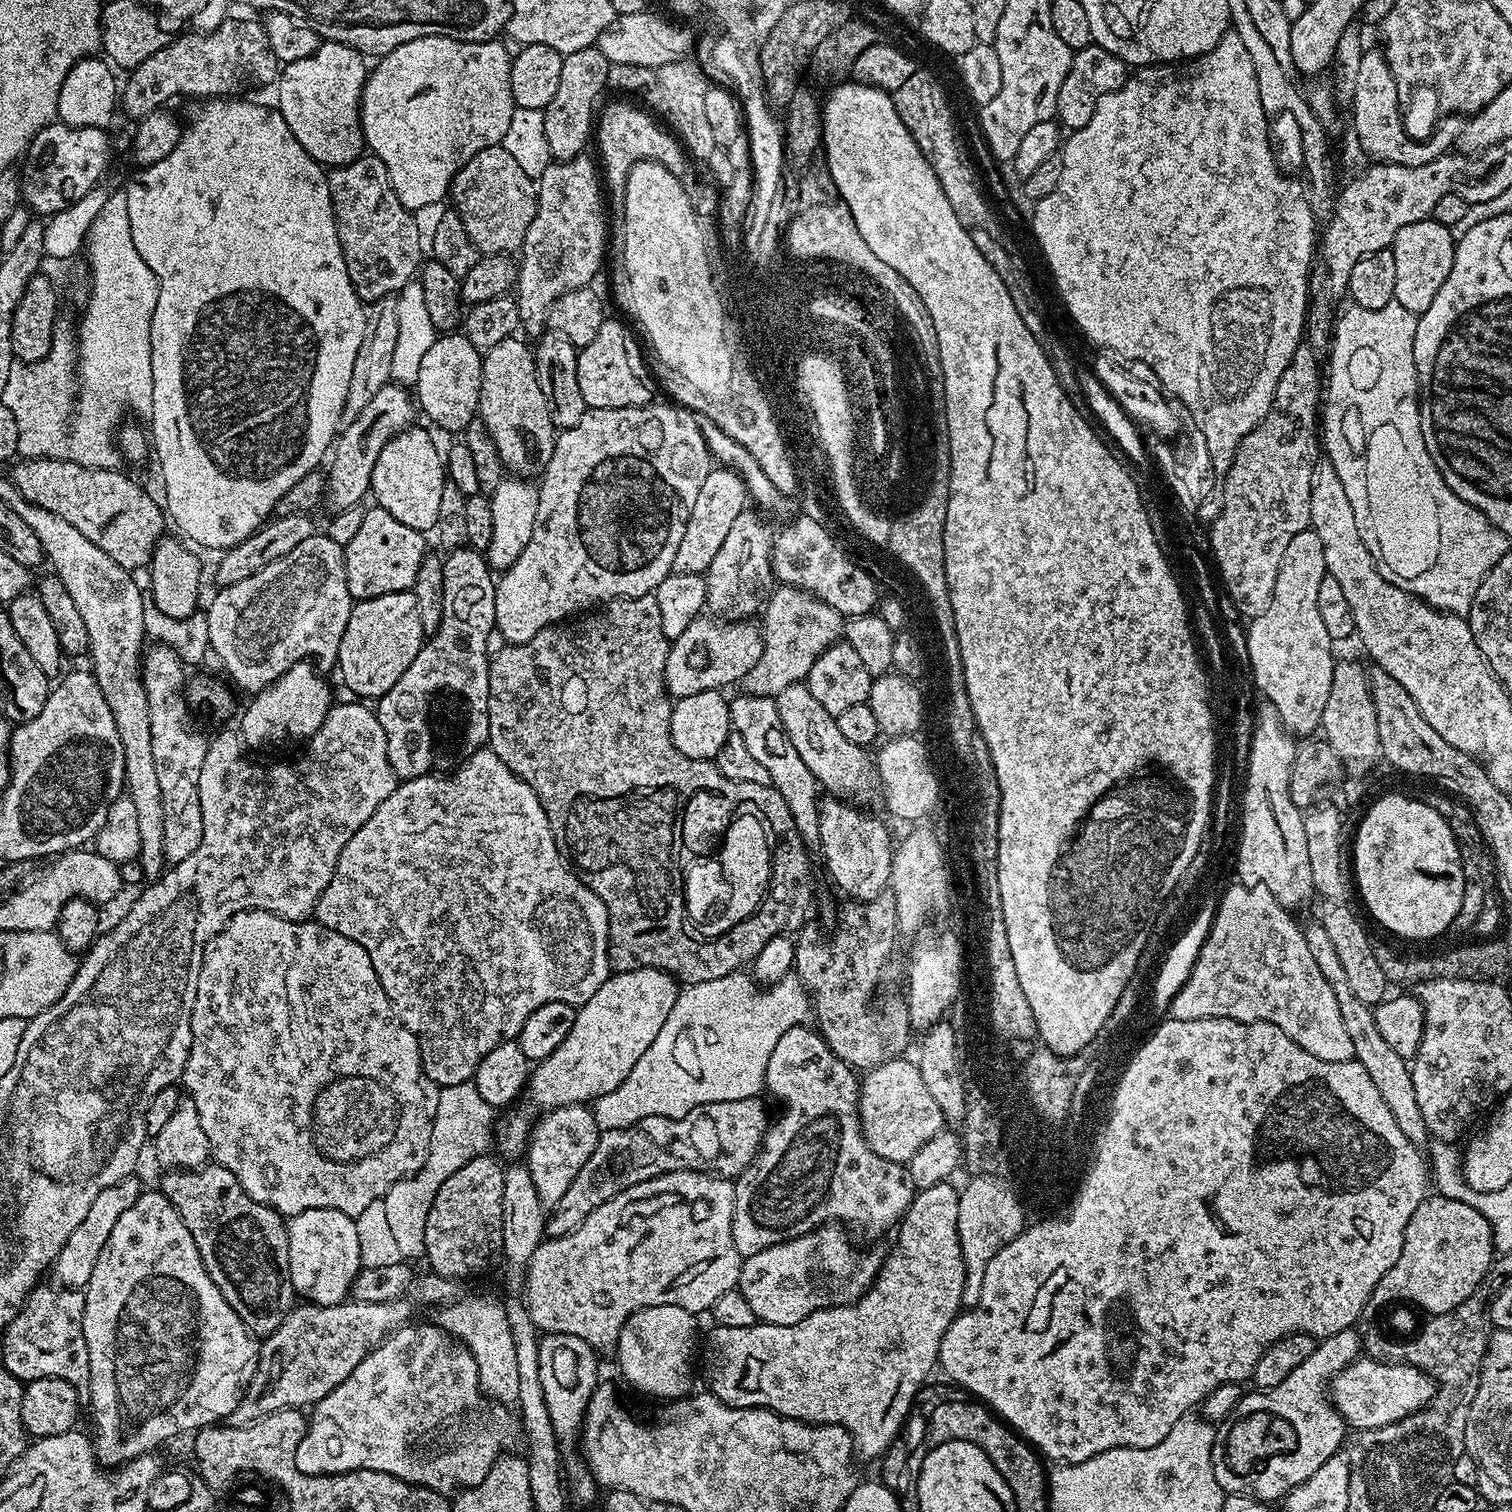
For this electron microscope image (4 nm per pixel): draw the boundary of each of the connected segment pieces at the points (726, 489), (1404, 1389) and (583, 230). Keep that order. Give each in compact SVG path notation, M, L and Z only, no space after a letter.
M723 466L713 467L712 472L706 474L706 482L702 482L702 490L698 490L698 498L694 498L694 510L690 510L686 534L682 534L682 542L678 542L678 554L674 554L672 572L707 573L710 562L714 562L714 554L718 554L734 518L738 518L738 514L746 510L749 500L747 486L739 473Z
M1357 1358L1347 1364L1341 1372L1330 1381L1330 1399L1345 1425L1356 1427L1356 1430L1366 1428L1381 1428L1390 1426L1390 1422L1398 1422L1418 1410L1422 1410L1436 1397L1436 1382L1420 1368L1399 1362L1387 1362L1371 1358Z
M581 154L573 160L552 162L545 167L549 168L538 176L536 217L534 222L530 222L530 230L526 230L522 249L524 257L518 260L514 285L514 299L520 311L520 328L528 331L532 338L544 335L548 322L548 307L570 290L589 287L604 264L605 193L602 191L602 176L598 171L597 161L593 160L588 154Z

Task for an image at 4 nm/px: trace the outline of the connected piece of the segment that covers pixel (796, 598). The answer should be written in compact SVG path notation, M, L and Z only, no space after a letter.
M780 586L773 591L772 596L763 609L762 631L764 634L764 649L762 658L754 670L744 675L743 691L750 696L776 697L786 686L807 681L810 668L819 656L841 639L845 621L840 613L835 612L826 602L809 592L800 592L796 588Z

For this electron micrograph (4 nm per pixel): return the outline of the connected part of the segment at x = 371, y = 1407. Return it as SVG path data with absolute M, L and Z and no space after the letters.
M412 1322L407 1326L397 1328L379 1346L373 1348L369 1356L362 1358L362 1362L358 1362L358 1366L352 1371L350 1378L346 1378L346 1382L339 1384L333 1392L326 1394L326 1398L322 1398L313 1405L312 1414L310 1412L307 1419L307 1432L295 1452L295 1465L298 1466L298 1470L311 1476L336 1475L352 1472L354 1469L378 1470L380 1473L388 1473L398 1477L399 1480L406 1481L408 1484L416 1484L441 1494L450 1494L476 1487L486 1478L486 1474L490 1474L494 1462L499 1460L502 1455L500 1447L508 1440L508 1428L504 1425L504 1419L508 1416L508 1412L504 1408L507 1407L497 1406L484 1395L484 1390L480 1386L478 1366L463 1344L449 1336L443 1328L437 1328L435 1323L416 1323Z

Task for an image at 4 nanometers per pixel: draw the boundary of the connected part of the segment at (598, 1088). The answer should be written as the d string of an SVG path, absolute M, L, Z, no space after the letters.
M639 968L629 972L618 972L609 975L602 986L585 1004L576 1008L574 1026L570 1026L570 1034L566 1034L566 1042L554 1050L546 1059L539 1061L531 1069L526 1085L526 1096L529 1096L540 1110L561 1108L567 1104L587 1105L594 1102L602 1094L610 1094L626 1082L630 1070L650 1050L650 1042L658 1038L658 1030L662 1030L662 1022L670 1018L670 1010L674 1010L674 1002L682 991L675 976L668 972L659 972L656 968Z

